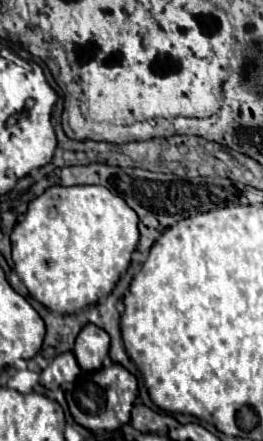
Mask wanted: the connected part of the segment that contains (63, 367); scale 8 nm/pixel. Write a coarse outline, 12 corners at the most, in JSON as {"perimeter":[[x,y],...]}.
{"perimeter":[[71,352],[59,354],[39,374],[45,388],[73,382],[81,368]]}

